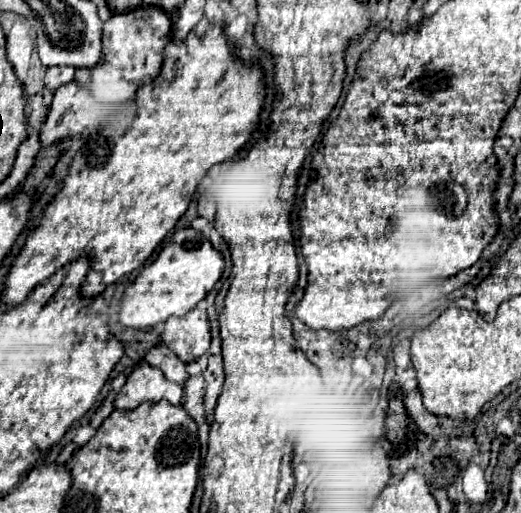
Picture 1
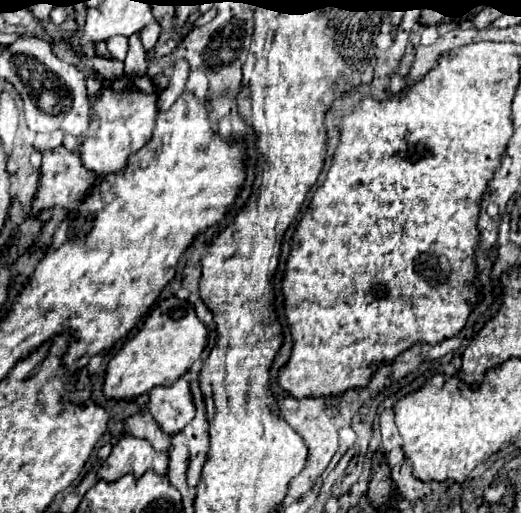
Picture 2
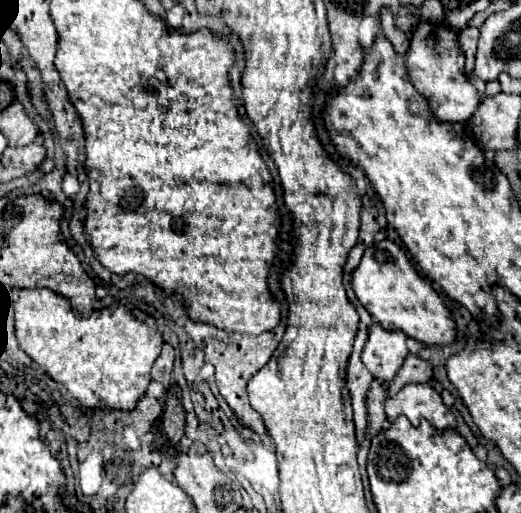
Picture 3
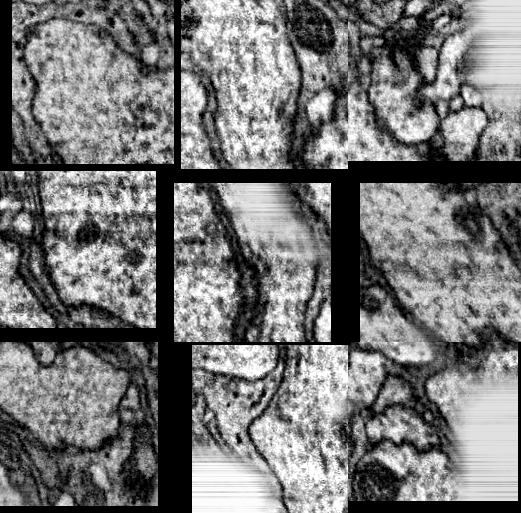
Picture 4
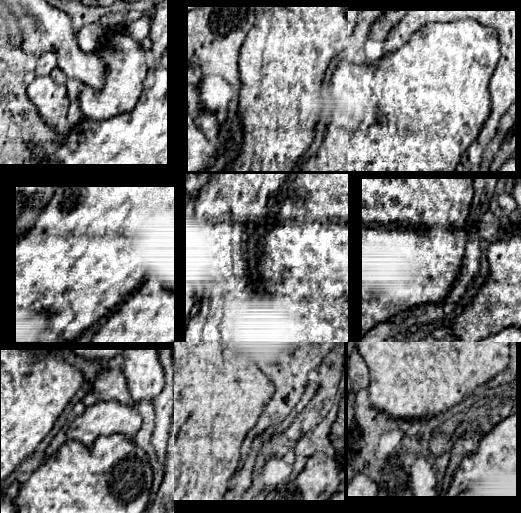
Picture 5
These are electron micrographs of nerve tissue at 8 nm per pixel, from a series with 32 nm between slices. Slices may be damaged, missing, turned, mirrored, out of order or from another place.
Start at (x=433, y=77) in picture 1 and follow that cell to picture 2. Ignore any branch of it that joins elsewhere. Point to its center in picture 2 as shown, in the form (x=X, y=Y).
(x=409, y=176)

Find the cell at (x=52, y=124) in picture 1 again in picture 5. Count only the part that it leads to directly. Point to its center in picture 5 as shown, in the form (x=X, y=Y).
(x=51, y=99)

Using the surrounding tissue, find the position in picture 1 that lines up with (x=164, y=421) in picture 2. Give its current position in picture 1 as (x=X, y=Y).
(x=178, y=352)

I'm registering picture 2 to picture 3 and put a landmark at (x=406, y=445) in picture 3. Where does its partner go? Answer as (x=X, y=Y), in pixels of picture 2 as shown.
(x=143, y=500)

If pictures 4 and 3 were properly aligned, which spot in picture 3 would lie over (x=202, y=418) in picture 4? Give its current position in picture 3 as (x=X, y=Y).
(x=203, y=370)

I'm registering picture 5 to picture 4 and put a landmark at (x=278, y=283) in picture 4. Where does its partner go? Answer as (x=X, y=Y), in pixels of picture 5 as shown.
(x=231, y=248)

